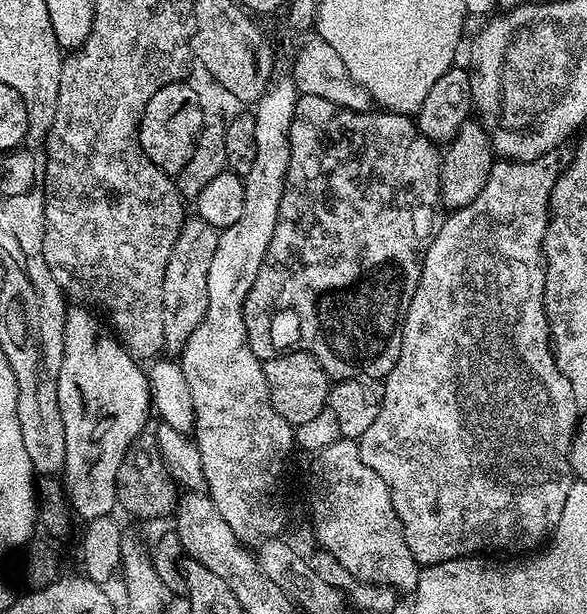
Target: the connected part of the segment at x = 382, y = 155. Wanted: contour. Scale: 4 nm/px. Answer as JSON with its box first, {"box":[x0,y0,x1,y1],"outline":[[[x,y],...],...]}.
{"box":[245,93,443,382],"outline":[[[306,93],[300,94],[295,103],[295,119],[291,119],[291,135],[289,138],[291,139],[291,163],[287,167],[283,203],[279,203],[279,215],[275,223],[275,235],[271,235],[271,243],[267,247],[267,255],[263,259],[263,267],[259,267],[259,275],[255,275],[255,283],[251,287],[251,291],[245,300],[245,326],[247,327],[249,346],[251,347],[251,351],[255,351],[255,355],[261,358],[262,362],[286,351],[304,351],[310,353],[323,367],[325,374],[334,382],[339,382],[343,379],[351,379],[352,377],[375,377],[384,379],[388,377],[389,372],[393,370],[395,363],[399,359],[399,351],[403,343],[403,323],[407,315],[407,307],[411,307],[411,299],[415,295],[415,287],[421,278],[421,268],[425,262],[425,252],[429,249],[429,245],[433,242],[434,237],[437,236],[437,230],[440,229],[443,220],[443,206],[441,204],[442,150],[438,148],[434,142],[429,141],[421,134],[416,120],[414,120],[412,116],[403,113],[390,113],[388,111],[360,113],[359,111],[351,111],[347,107],[339,107],[335,103],[330,103],[327,99],[319,99],[319,95],[307,95]]]}

